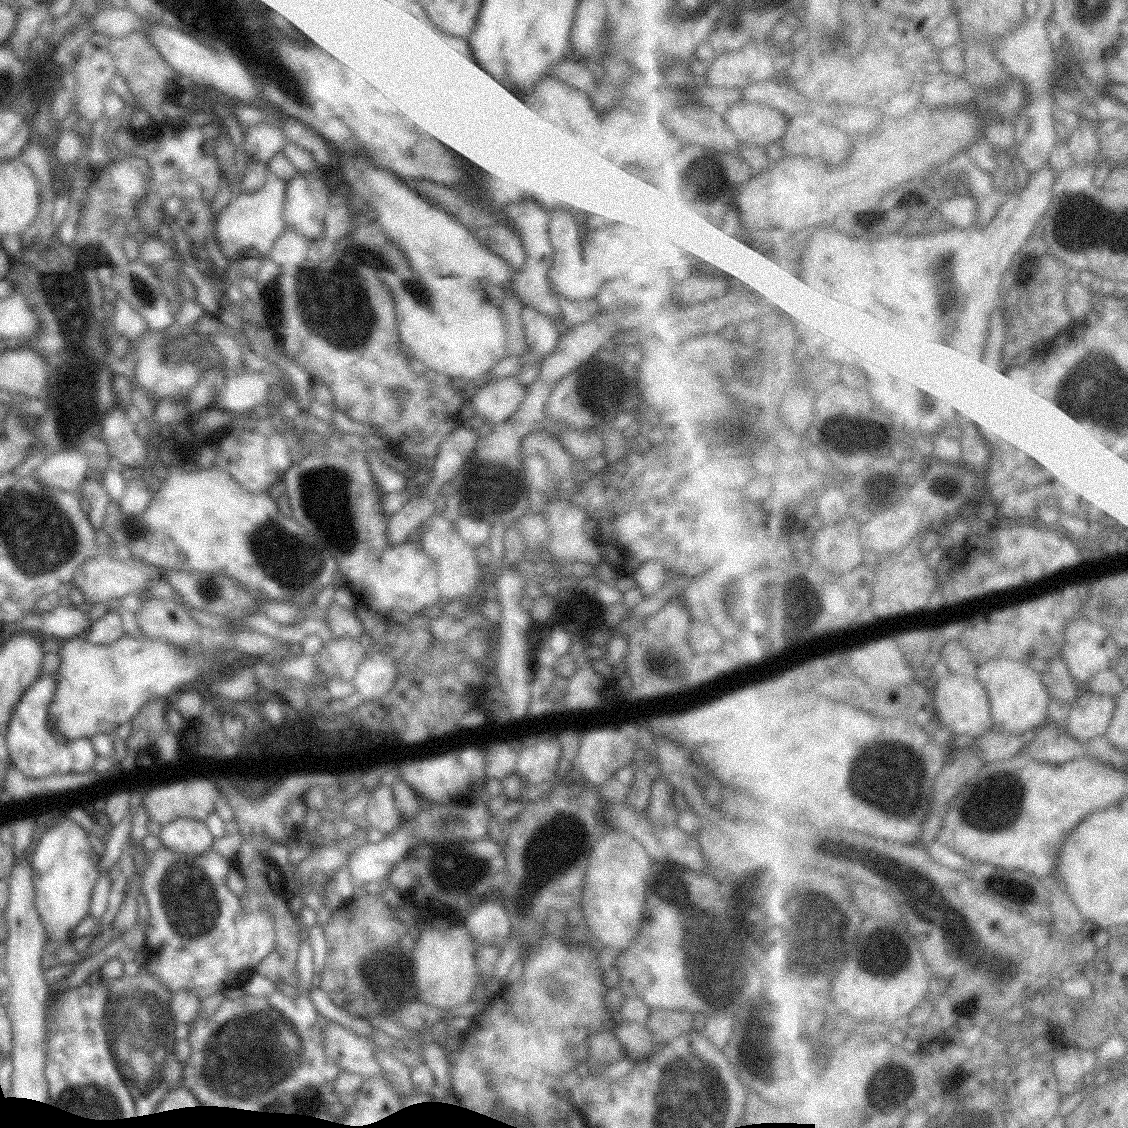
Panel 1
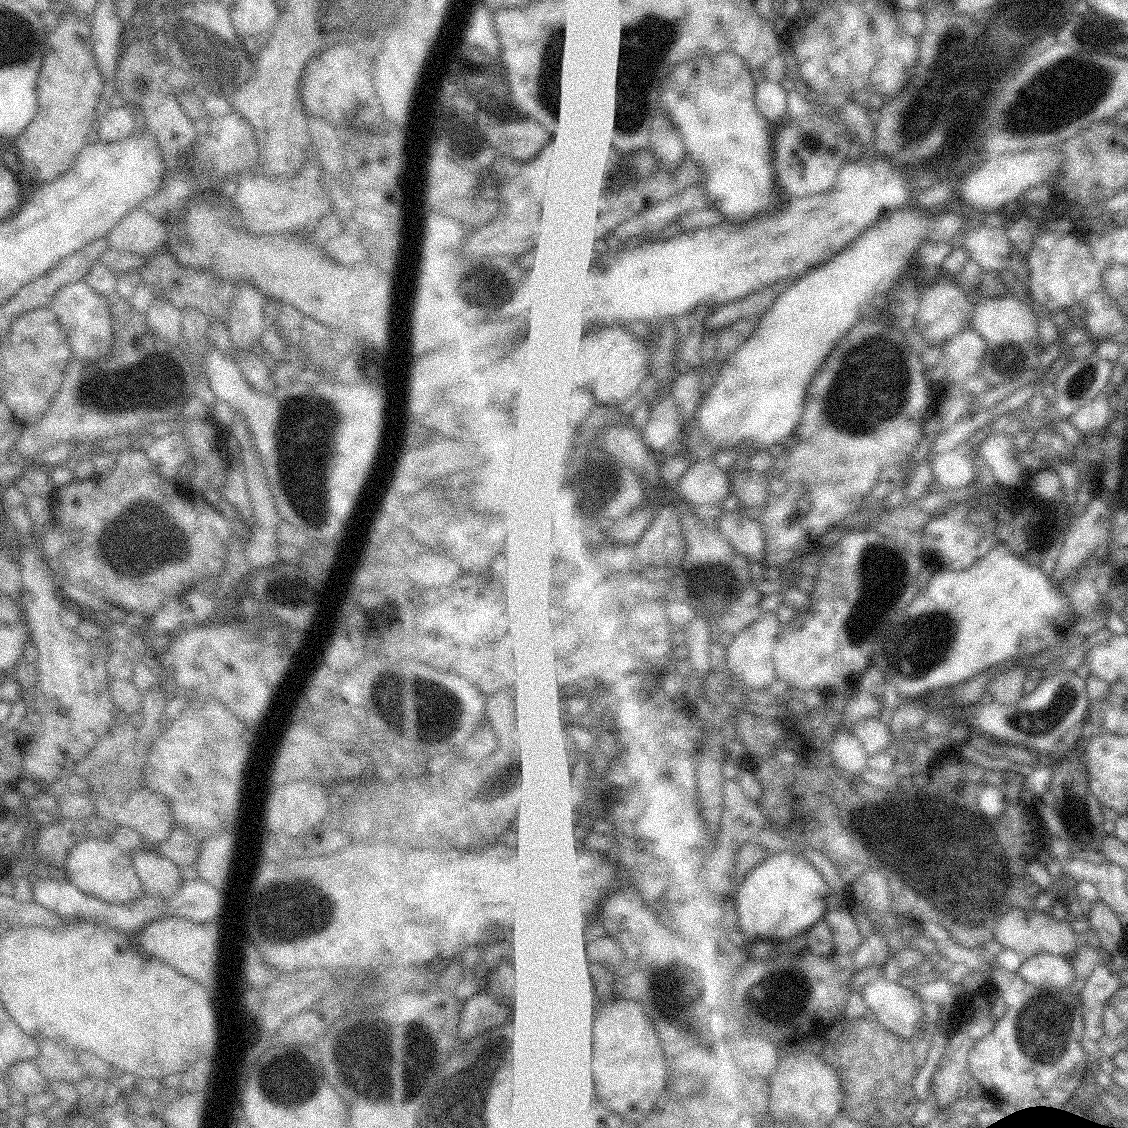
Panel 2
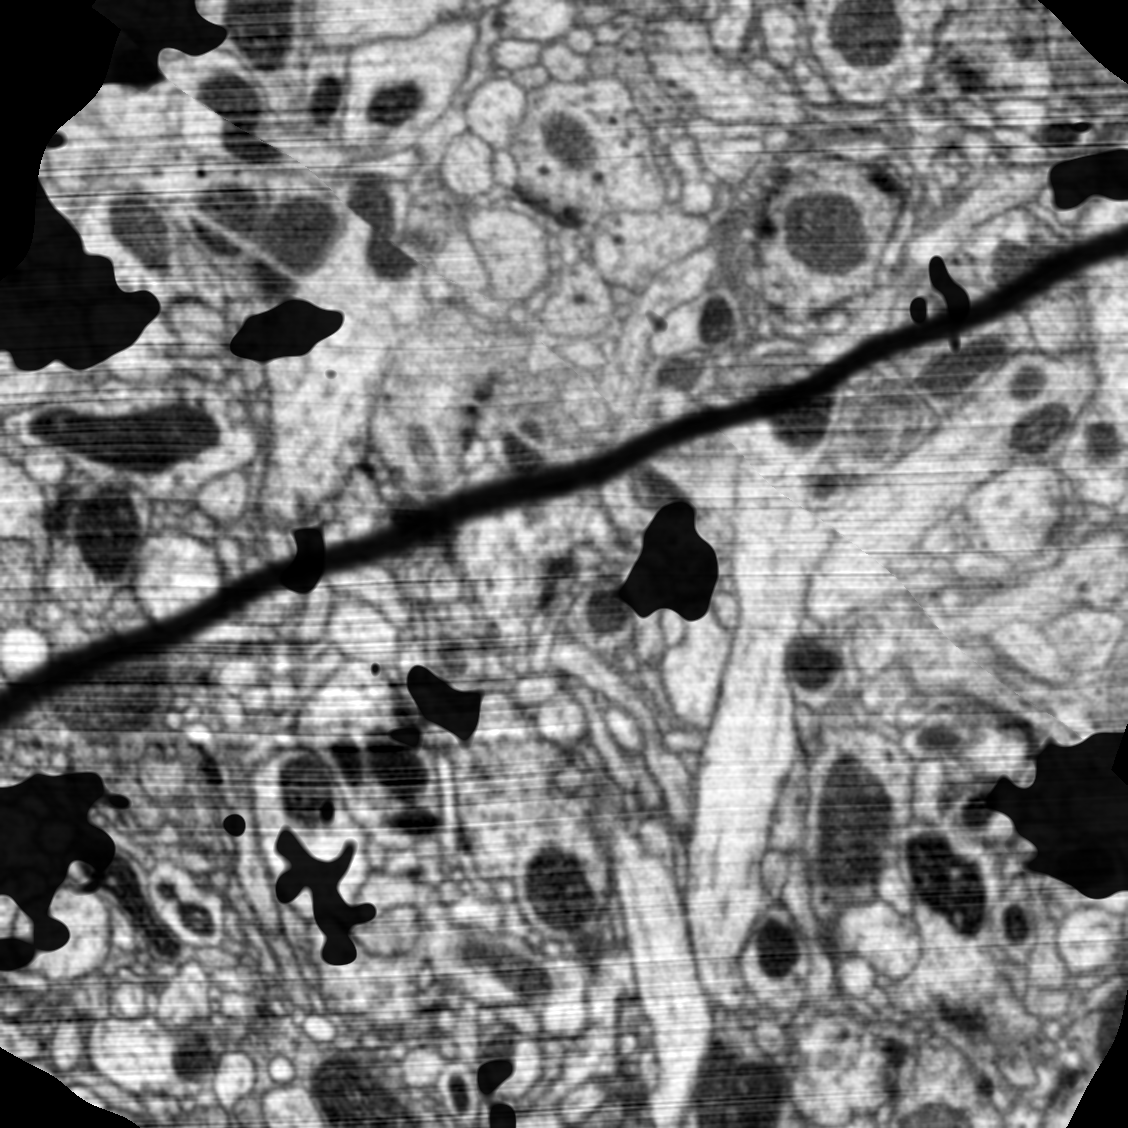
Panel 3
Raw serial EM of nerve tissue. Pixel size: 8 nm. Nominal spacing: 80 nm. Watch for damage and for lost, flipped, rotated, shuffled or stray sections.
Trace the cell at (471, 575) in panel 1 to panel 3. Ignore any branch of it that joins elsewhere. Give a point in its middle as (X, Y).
(357, 631)

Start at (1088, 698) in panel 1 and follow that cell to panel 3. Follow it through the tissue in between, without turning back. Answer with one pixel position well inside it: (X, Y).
(509, 53)

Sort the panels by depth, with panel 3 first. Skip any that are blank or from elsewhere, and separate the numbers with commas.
3, 2, 1

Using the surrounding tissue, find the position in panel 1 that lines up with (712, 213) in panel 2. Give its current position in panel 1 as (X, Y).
(550, 62)

